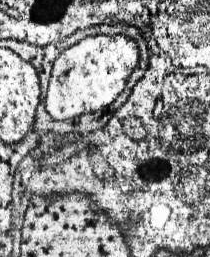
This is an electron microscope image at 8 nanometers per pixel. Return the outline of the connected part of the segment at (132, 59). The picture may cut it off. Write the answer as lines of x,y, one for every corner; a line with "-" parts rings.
90,36
66,48
52,66
46,92
46,110
54,120
72,120
110,106
124,90
128,76
138,64
138,48
126,36

